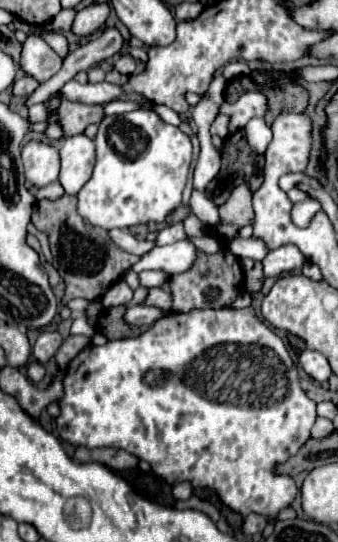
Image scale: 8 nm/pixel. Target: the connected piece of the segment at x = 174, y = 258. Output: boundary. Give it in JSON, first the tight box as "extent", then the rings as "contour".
{"extent":[131,240,197,276],"contour":[[[179,240],[169,246],[159,246],[149,250],[147,254],[141,256],[137,264],[131,266],[131,270],[141,272],[141,270],[163,270],[169,276],[181,274],[191,270],[193,262],[197,260],[197,248],[189,240]]]}

